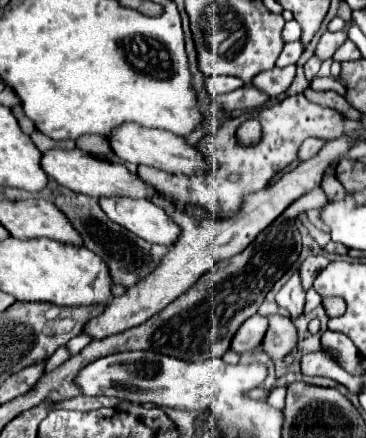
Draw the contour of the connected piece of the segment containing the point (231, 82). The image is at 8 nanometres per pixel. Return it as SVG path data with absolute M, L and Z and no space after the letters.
M212 76L206 80L206 88L212 96L224 94L224 92L232 92L236 88L240 88L244 82L236 76Z

